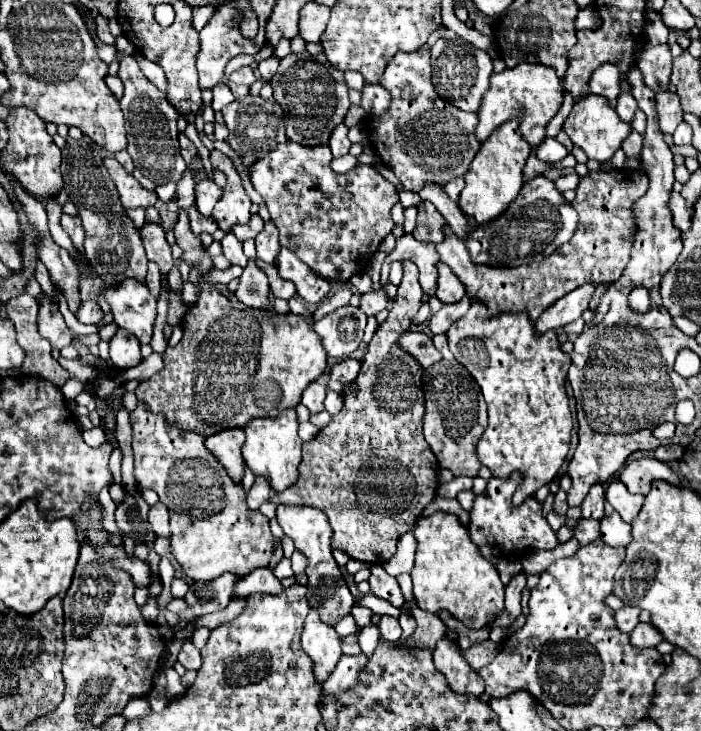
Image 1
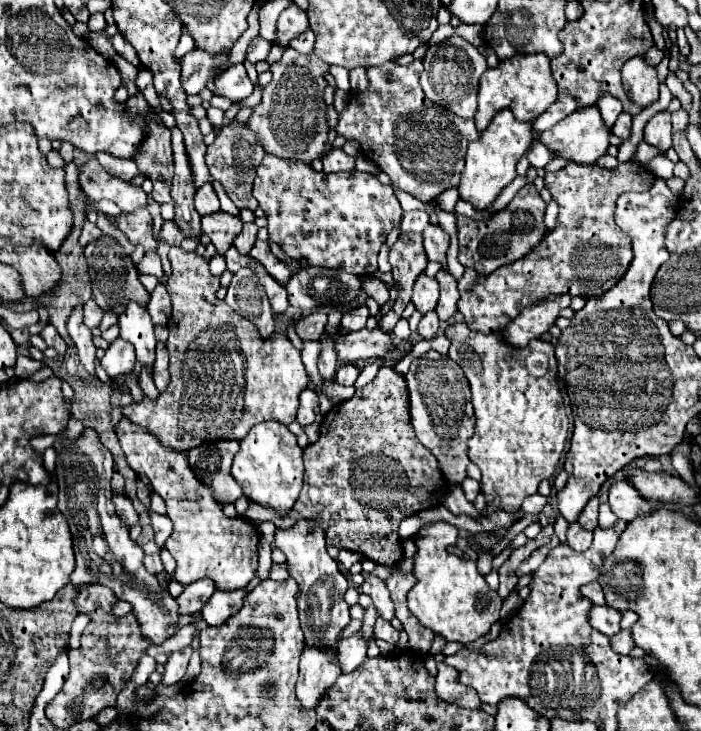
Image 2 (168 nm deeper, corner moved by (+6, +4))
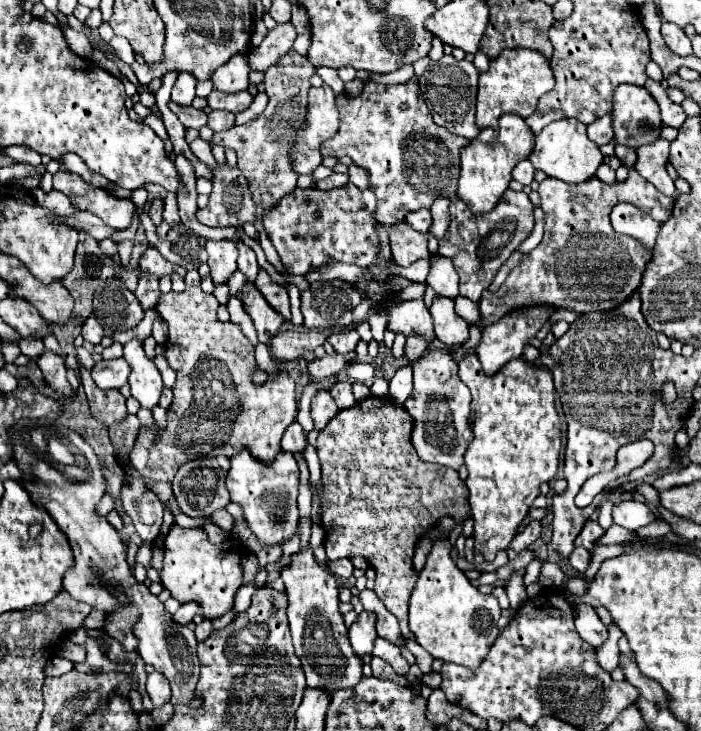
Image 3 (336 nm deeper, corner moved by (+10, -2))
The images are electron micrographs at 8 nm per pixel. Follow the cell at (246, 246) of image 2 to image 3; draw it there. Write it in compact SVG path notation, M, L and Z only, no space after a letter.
M241 242L237 248L239 248L239 260L237 260L239 270L247 276L249 282L255 282L255 276L259 272L259 264L257 264L257 256L255 256L253 248L247 246L245 242Z

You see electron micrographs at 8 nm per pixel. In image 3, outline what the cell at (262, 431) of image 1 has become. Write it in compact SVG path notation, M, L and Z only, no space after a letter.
M241 450L231 456L231 468L227 472L227 490L231 502L243 506L243 514L251 532L263 544L279 544L289 538L299 524L297 492L299 492L299 470L291 452L279 452L273 462L261 462L251 456L249 450Z

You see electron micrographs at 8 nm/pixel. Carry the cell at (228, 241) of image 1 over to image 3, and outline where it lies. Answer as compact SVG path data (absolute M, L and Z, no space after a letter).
M241 270L233 272L233 276L229 276L227 286L231 290L231 294L235 294L243 302L245 312L251 316L251 320L255 324L259 342L269 342L277 334L279 326L283 324L283 316L279 312L275 312L275 308L269 306L269 302L261 296L261 292L257 292L255 284L249 284L245 280L245 274Z

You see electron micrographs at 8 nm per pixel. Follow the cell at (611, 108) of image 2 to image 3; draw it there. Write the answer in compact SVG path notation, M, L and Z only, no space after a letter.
M607 114L607 116L601 116L601 120L595 120L593 124L589 124L587 134L599 146L613 142L613 116Z

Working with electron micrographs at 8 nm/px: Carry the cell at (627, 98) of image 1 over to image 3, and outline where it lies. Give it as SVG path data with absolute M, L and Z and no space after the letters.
M615 144L615 156L619 158L619 160L623 160L623 164L627 164L627 166L633 166L635 164L635 150L633 148L625 148L623 144Z

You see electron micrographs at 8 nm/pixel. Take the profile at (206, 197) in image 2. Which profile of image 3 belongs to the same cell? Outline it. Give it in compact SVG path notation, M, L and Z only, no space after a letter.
M217 164L213 172L213 192L207 208L199 209L196 217L207 226L239 226L253 222L253 198L237 166Z

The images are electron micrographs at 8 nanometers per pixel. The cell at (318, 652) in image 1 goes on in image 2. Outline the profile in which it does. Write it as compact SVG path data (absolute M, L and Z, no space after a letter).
M305 646L299 664L297 680L297 698L305 710L315 710L325 692L335 684L341 670L337 664L331 664L327 654Z

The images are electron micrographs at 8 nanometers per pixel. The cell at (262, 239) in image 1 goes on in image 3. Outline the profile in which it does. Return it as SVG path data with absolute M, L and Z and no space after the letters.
M261 268L257 280L255 280L255 286L259 288L259 292L265 296L265 300L269 300L269 304L283 314L285 320L291 320L291 312L289 312L289 296L287 296L287 290L273 282L271 276L265 272L265 268Z

